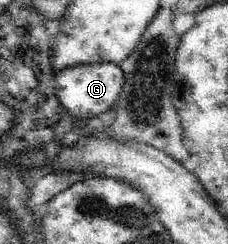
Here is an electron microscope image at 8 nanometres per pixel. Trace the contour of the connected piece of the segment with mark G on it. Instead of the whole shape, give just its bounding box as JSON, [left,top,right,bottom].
[55,63,125,118]

